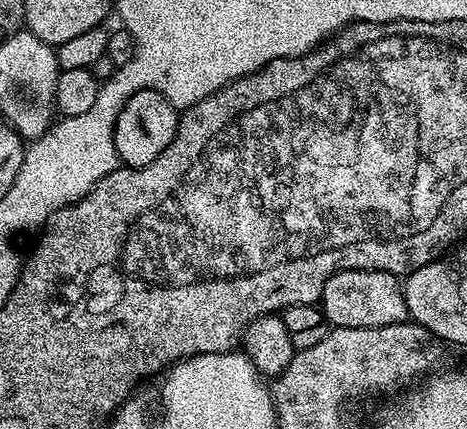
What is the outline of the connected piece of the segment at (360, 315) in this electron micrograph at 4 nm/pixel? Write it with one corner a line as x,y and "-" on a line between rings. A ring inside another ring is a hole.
341,271
328,277
320,306
331,327
383,327
408,319
403,280
387,271

